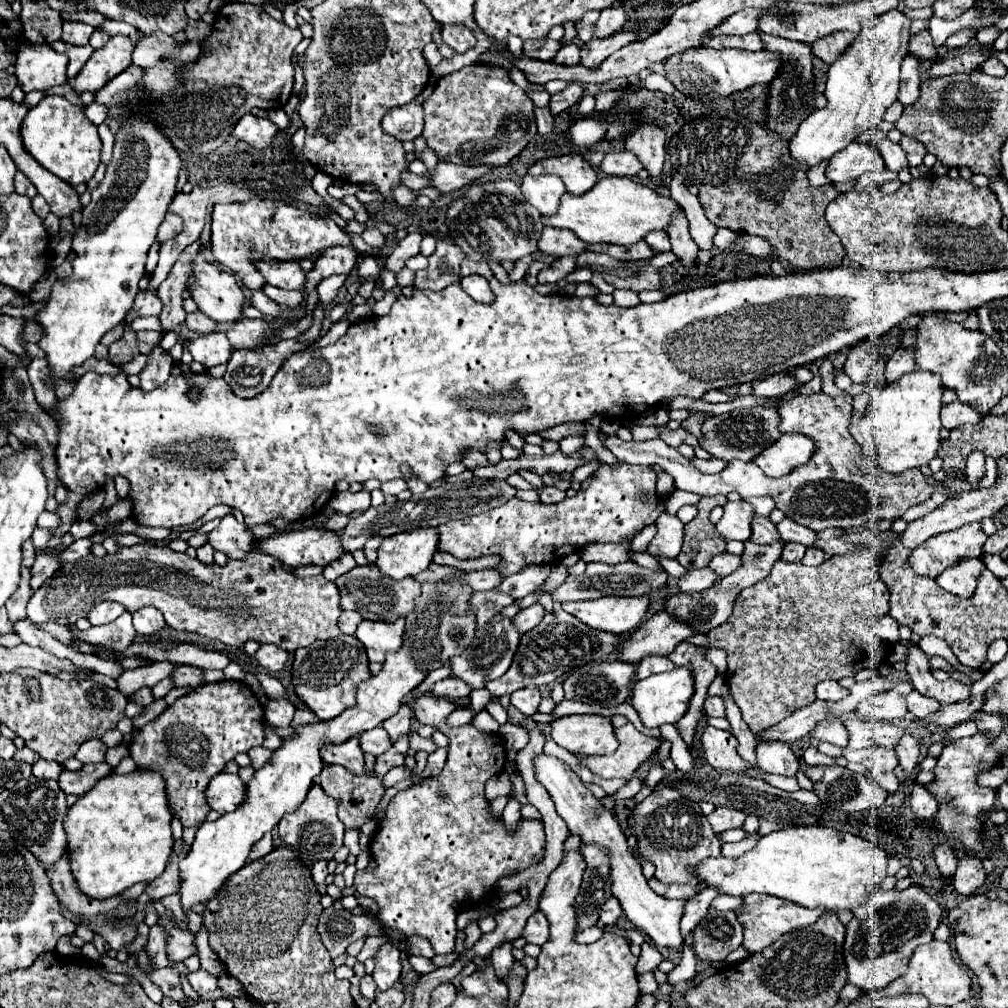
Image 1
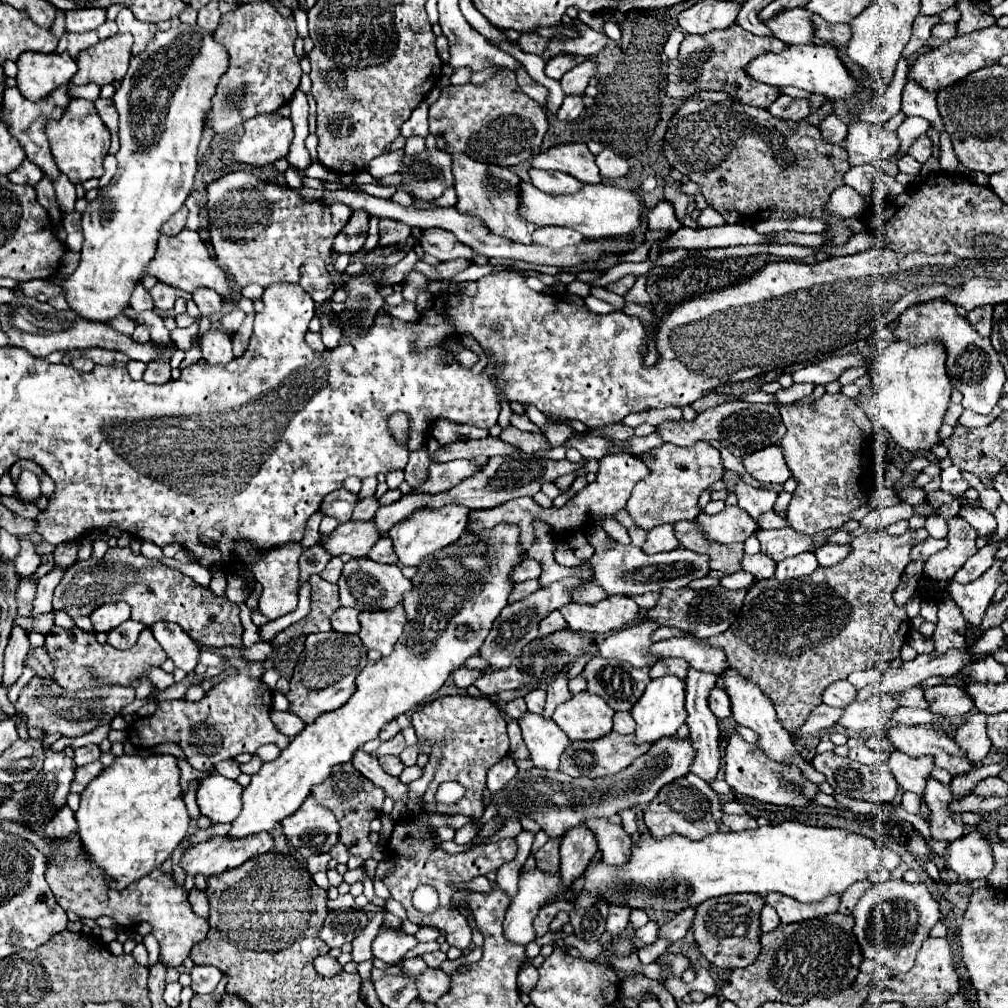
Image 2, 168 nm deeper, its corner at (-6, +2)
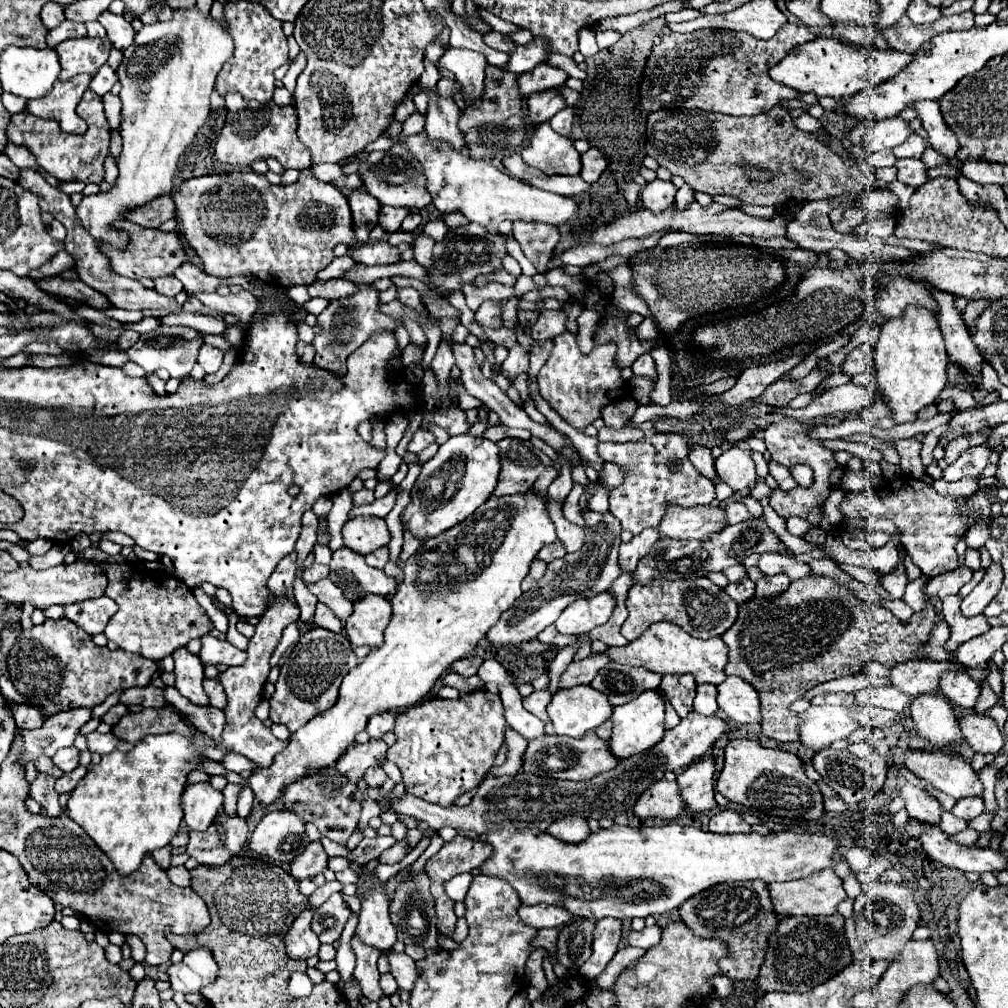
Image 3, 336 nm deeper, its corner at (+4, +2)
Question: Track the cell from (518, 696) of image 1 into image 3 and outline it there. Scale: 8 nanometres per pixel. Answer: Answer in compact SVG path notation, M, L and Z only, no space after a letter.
M543 689L543 691L533 691L529 697L523 699L525 709L531 711L533 715L537 715L541 721L545 721L545 725L547 725L545 731L547 731L547 733L553 733L551 719L549 719L549 715L547 715L547 705L551 703L551 697L553 697L553 693L547 691L547 689Z

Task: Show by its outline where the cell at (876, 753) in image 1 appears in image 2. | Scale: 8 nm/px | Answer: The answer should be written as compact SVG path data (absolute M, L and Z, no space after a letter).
M893 751L893 753L889 753L887 767L891 769L891 773L901 789L913 791L919 797L923 797L925 777L931 773L934 761L933 757L929 755L910 757L901 751Z

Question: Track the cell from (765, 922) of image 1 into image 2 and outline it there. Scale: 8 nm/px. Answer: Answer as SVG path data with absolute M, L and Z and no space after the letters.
M769 893L769 895L765 895L765 905L771 905L779 913L781 923L789 925L789 923L807 921L807 919L823 917L823 915L837 911L839 895L829 895L819 903L799 903L799 901L793 901L791 897L785 897L781 893Z

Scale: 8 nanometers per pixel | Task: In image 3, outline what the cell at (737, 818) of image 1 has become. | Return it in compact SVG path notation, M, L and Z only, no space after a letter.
M719 811L709 821L709 831L727 835L727 833L751 833L751 825L743 821L743 817L735 811Z

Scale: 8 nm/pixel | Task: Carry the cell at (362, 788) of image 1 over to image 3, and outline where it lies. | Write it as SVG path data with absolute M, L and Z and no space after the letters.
M321 769L309 777L303 777L295 783L287 785L281 795L283 807L287 811L293 811L303 821L313 823L323 837L327 837L335 843L341 843L341 845L347 843L349 835L357 827L359 813L361 813L361 799L363 799L363 793L357 789L357 785L351 783L349 779L345 779L335 769Z

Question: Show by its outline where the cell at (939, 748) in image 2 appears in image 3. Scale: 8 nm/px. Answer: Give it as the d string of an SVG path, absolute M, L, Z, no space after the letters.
M909 751L905 765L919 779L931 783L935 789L955 797L983 797L983 783L971 765L951 753L927 753L927 751Z

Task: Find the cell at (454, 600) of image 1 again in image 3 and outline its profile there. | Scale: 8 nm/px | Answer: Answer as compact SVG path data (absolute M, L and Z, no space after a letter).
M533 491L509 497L491 497L467 521L461 521L449 531L443 531L443 535L425 541L421 549L405 561L403 583L391 597L393 617L385 629L385 643L377 651L371 651L355 669L345 675L337 703L331 709L293 733L289 745L275 757L275 763L267 769L257 769L245 781L263 807L281 797L283 789L291 781L299 781L303 775L335 763L343 755L345 747L355 743L355 735L365 729L373 713L391 709L403 711L417 705L431 691L433 683L451 667L451 663L467 657L479 639L483 639L485 633L499 621L501 613L513 605L513 601L521 595L521 581L529 573L539 549L553 541L557 541L557 535L547 511L545 495L537 495Z

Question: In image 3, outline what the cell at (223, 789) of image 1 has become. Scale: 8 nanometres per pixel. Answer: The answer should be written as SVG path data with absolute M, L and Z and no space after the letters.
M193 783L193 785L187 785L185 791L183 791L183 797L181 797L181 807L183 807L183 821L187 823L189 829L193 831L203 831L207 829L207 825L211 825L211 821L215 819L219 807L223 805L223 793L213 789L211 783Z

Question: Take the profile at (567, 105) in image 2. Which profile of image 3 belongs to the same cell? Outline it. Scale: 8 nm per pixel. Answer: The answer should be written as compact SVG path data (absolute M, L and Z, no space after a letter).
M565 107L561 109L557 115L551 117L551 127L563 135L563 137L569 137L571 139L571 123L573 123L573 109L571 107Z

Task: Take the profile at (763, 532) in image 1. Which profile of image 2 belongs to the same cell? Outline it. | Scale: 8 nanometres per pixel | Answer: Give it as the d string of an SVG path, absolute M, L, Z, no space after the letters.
M741 483L733 489L737 495L737 505L741 505L753 519L761 519L763 513L771 511L777 499L777 491L765 491L765 489L755 489L747 483Z

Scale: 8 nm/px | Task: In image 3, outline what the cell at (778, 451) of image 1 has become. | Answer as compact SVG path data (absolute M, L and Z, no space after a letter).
M731 447L715 459L715 473L719 481L727 483L737 493L749 489L757 479L751 453L739 447Z

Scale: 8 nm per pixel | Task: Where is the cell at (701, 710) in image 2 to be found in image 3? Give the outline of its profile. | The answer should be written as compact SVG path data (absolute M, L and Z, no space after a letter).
M705 755L703 759L691 763L689 769L677 775L679 793L685 801L685 815L711 811L717 807L713 793L713 773L715 773L713 757Z

